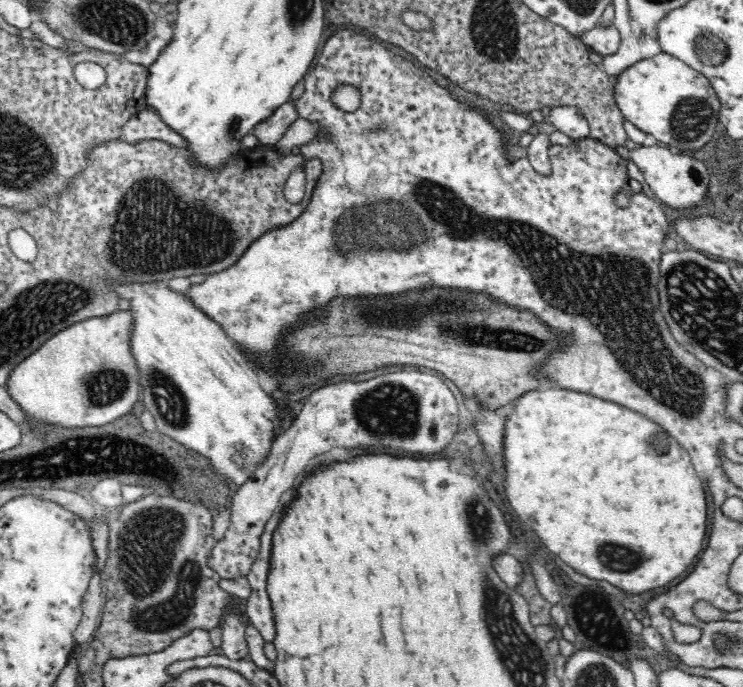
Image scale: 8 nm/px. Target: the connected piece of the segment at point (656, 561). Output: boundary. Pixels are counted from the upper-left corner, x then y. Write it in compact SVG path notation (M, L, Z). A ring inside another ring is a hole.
M560 386L547 390L532 389L518 397L513 409L504 416L502 436L502 462L504 462L504 488L510 504L522 518L522 522L540 538L540 542L566 562L578 574L584 574L590 580L606 580L618 586L624 592L646 592L659 586L666 586L672 578L686 574L688 566L694 564L696 556L702 552L706 538L706 496L686 448L680 447L674 438L668 438L663 428L648 420L646 416L622 408L620 404L602 400L585 392L573 391Z

